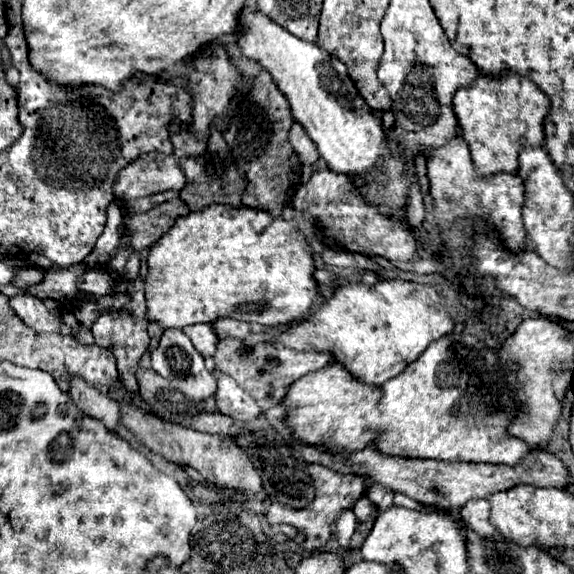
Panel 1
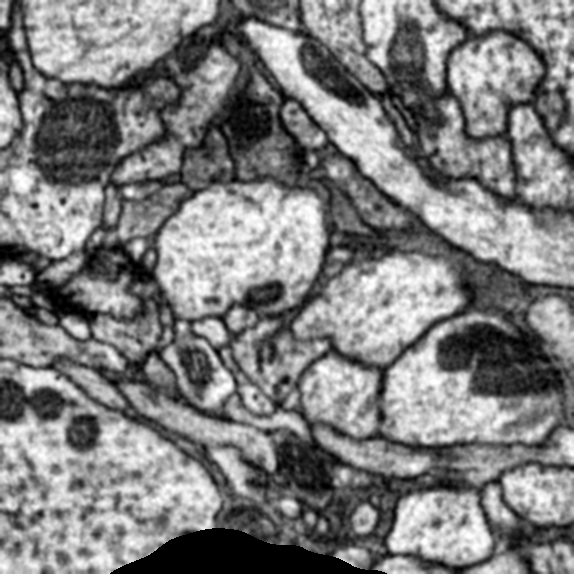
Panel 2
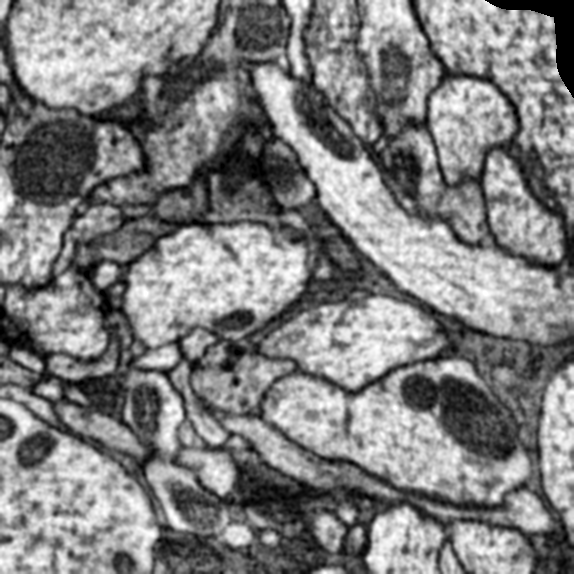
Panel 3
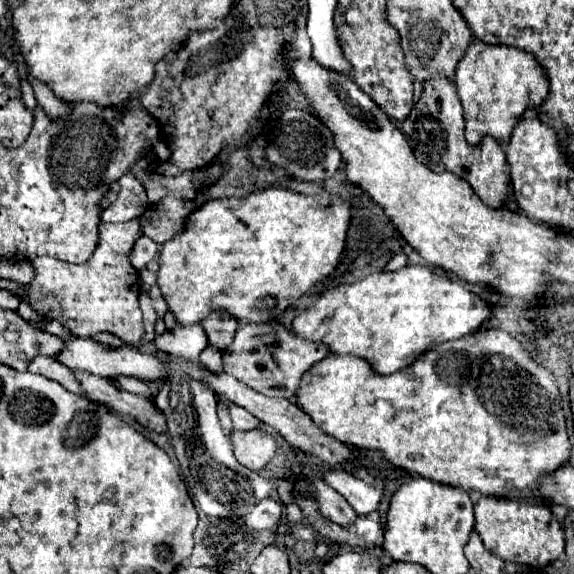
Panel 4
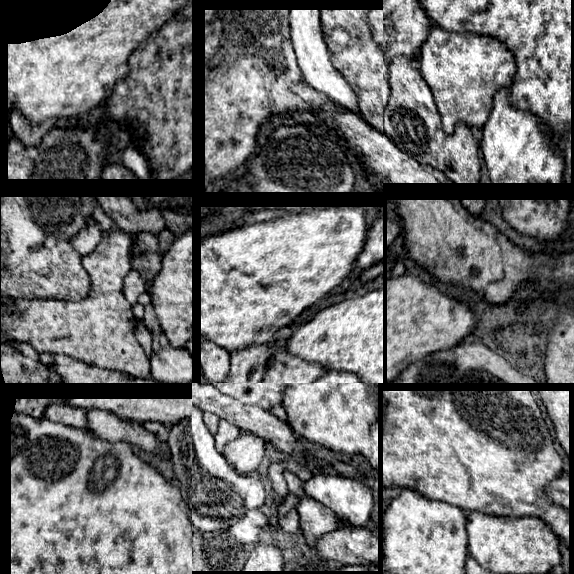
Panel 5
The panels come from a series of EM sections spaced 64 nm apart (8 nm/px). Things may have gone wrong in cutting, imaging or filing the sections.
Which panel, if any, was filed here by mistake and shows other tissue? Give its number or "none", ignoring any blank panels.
none

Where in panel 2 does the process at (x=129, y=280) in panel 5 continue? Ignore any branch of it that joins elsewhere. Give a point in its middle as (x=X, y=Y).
(x=134, y=250)

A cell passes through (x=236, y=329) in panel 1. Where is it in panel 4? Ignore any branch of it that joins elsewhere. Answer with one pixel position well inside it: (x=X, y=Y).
(x=221, y=328)

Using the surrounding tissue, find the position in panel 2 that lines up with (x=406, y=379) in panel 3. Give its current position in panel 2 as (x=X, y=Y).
(x=445, y=337)

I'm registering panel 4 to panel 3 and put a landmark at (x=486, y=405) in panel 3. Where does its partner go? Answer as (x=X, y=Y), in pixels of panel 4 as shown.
(x=519, y=377)

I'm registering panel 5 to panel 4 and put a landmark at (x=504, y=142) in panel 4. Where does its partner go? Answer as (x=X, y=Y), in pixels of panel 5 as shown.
(x=478, y=135)

